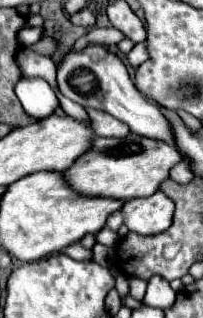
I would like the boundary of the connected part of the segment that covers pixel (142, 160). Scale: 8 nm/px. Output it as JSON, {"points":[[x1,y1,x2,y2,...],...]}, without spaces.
{"points":[[130,132,126,138,94,138,92,148,66,170,66,178,72,188,84,196,106,196,118,200,146,198,160,188,168,178,170,168,178,162,182,162,182,154,176,146]]}

